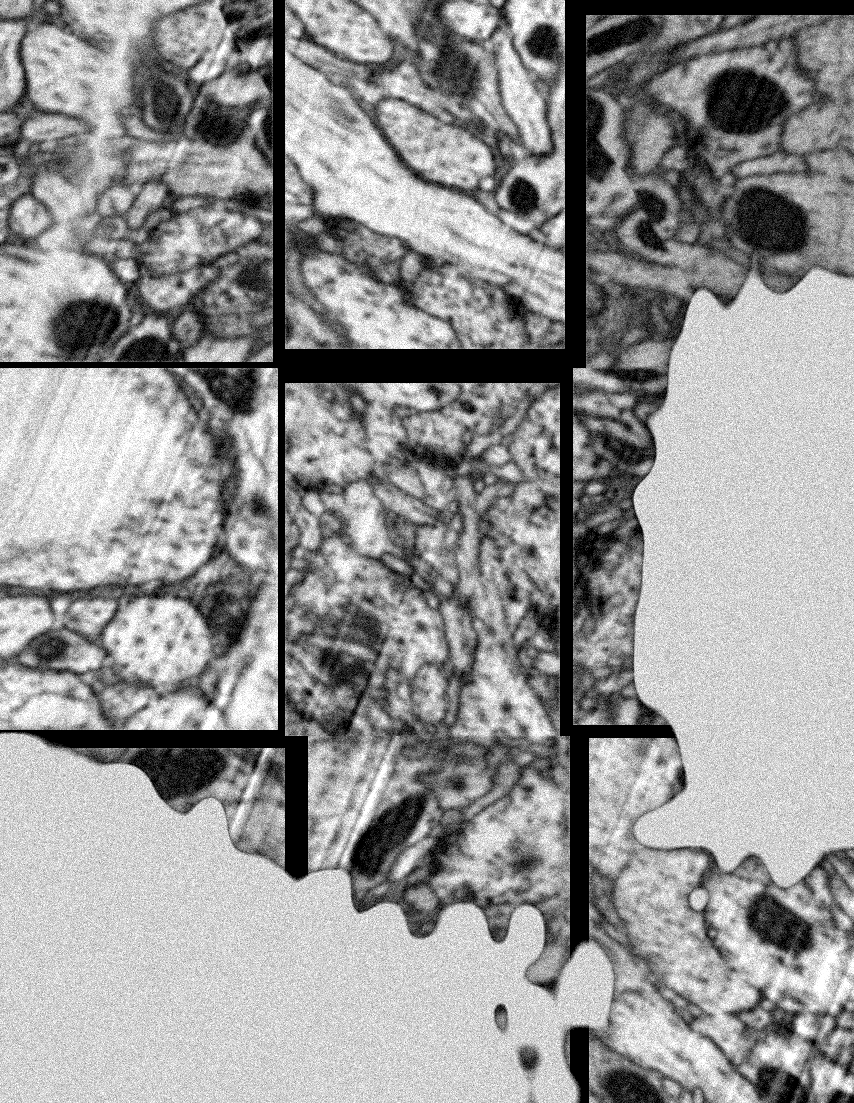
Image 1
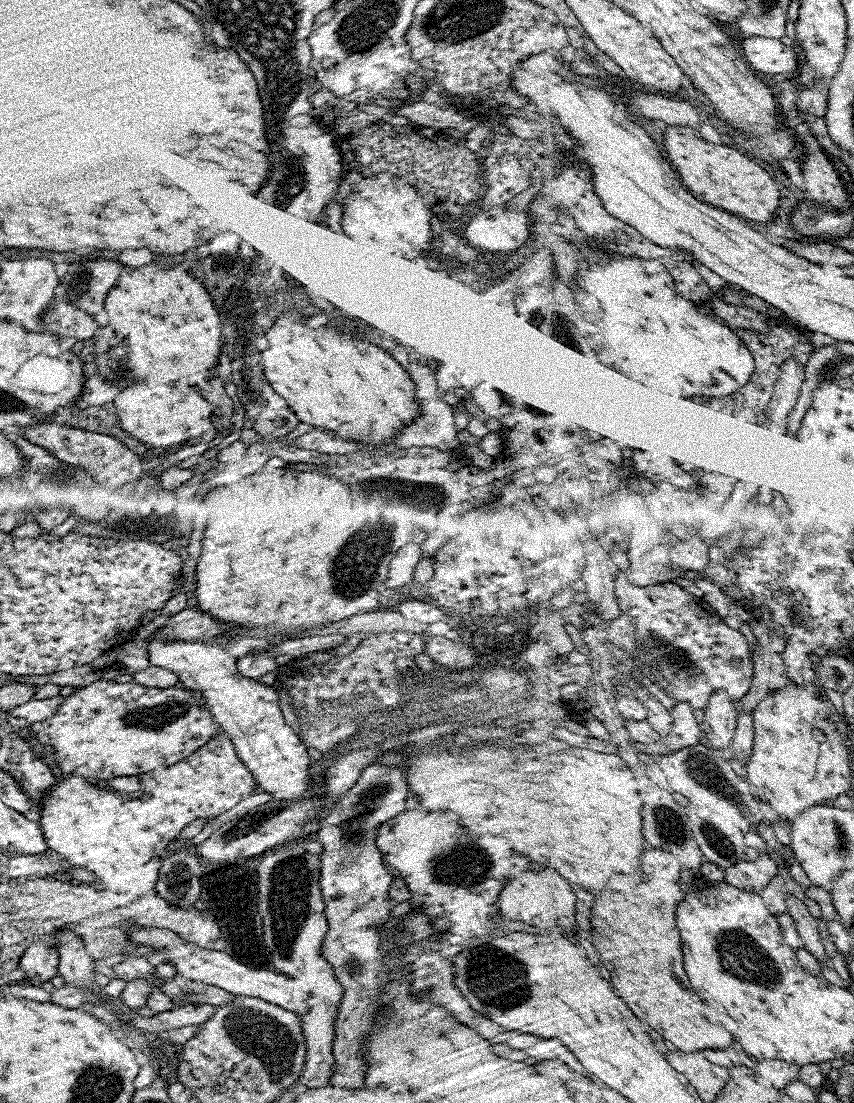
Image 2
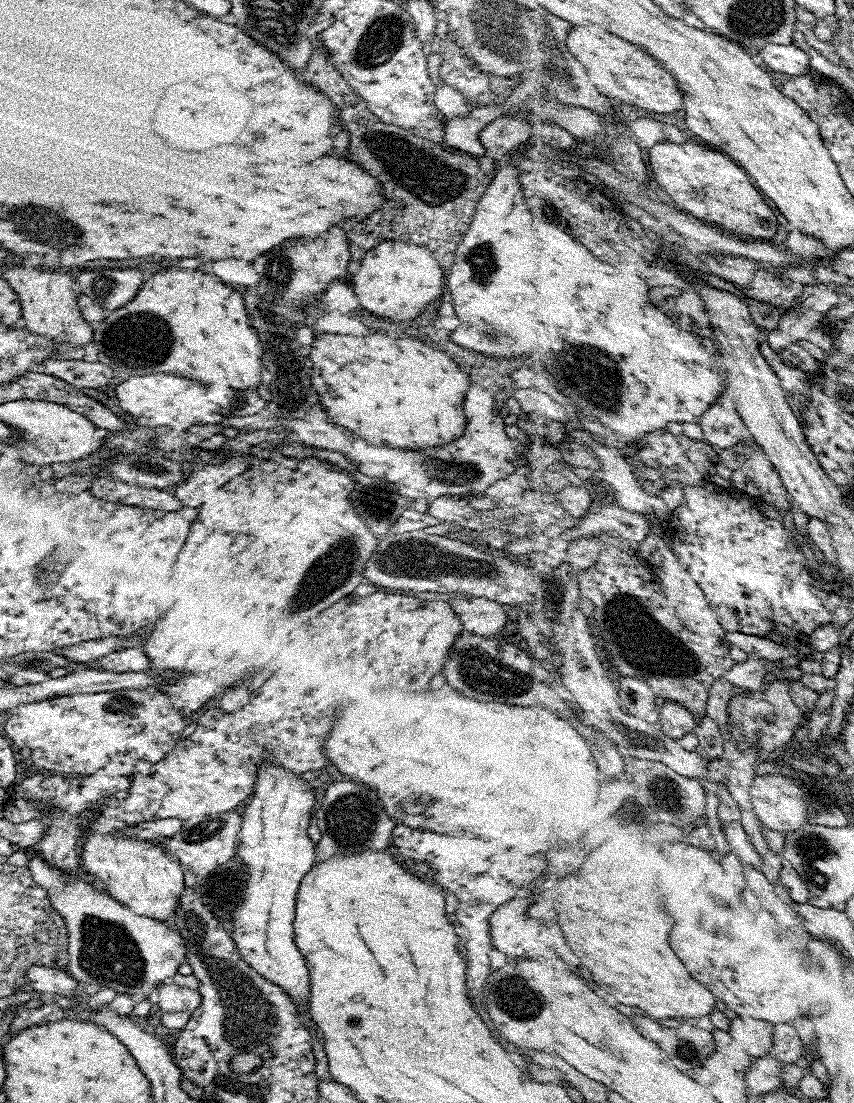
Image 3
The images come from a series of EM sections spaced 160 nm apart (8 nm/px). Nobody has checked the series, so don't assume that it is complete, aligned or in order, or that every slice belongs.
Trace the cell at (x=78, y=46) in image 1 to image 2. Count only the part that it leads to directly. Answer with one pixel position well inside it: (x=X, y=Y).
(x=119, y=839)

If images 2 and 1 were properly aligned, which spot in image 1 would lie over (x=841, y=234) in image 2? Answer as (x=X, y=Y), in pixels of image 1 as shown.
(x=551, y=205)

